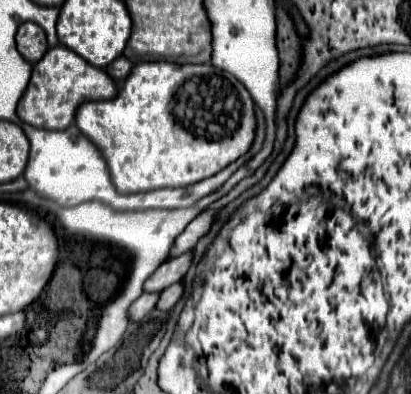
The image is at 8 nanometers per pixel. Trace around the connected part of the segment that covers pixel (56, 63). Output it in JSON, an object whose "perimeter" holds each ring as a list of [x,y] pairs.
{"perimeter":[[[56,45],[56,47],[48,49],[46,55],[38,63],[34,63],[30,83],[18,103],[16,113],[24,123],[28,123],[32,127],[66,129],[74,121],[74,113],[80,103],[112,99],[116,95],[116,91],[118,91],[118,87],[106,71],[88,65],[74,51],[70,51],[62,45]]]}

